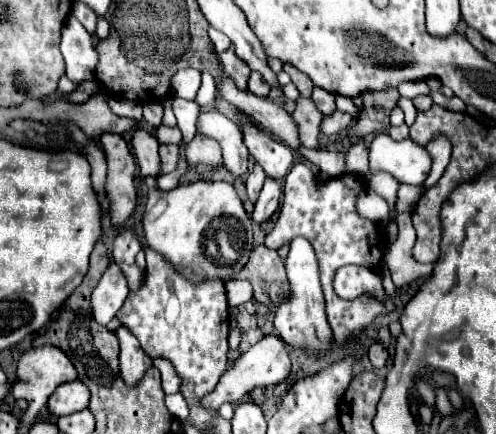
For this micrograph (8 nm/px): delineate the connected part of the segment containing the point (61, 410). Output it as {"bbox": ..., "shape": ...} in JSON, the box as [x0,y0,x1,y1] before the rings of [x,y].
{"bbox":[48,380,90,418],"shape":[[[72,380],[64,382],[64,386],[58,386],[54,390],[54,394],[48,400],[48,408],[52,416],[60,418],[88,408],[88,402],[90,402],[90,392],[86,390],[86,386],[80,380]]]}

